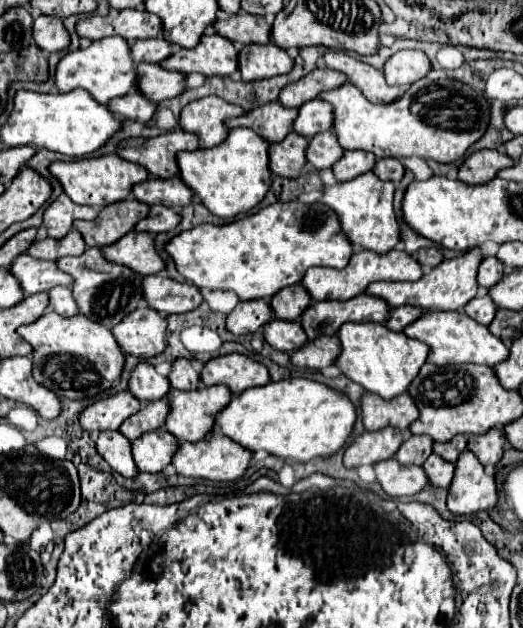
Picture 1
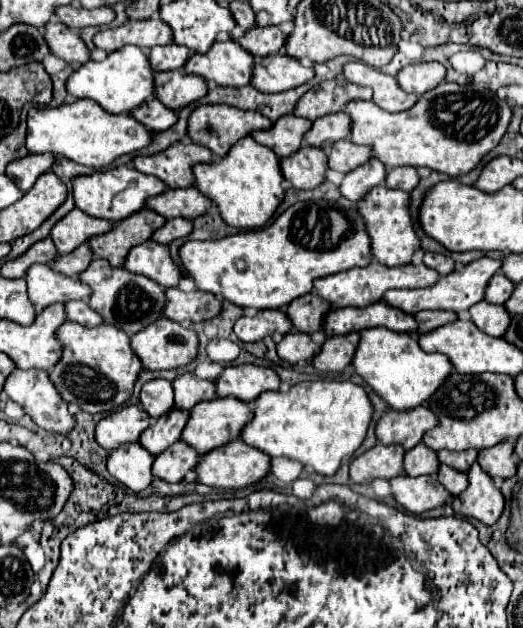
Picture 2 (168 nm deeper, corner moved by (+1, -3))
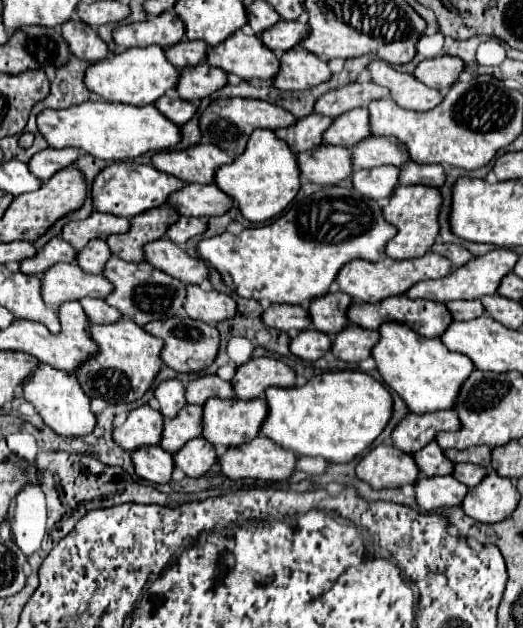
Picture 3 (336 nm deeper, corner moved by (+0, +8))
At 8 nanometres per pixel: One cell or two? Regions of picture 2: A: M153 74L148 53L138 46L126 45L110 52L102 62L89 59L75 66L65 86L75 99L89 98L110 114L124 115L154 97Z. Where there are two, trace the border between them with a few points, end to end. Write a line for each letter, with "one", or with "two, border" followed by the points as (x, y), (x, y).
A: one

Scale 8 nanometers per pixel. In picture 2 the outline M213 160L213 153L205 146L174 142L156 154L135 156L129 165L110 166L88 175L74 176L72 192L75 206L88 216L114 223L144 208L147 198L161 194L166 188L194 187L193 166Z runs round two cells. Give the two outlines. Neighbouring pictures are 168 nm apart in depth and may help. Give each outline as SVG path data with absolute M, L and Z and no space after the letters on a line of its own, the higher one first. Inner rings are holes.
M174 142L166 150L147 156L135 156L131 165L142 174L157 176L166 188L194 187L192 168L214 160L209 148L200 144Z
M133 165L110 166L88 175L74 176L72 192L75 206L94 218L102 218L114 223L145 207L147 198L161 194L166 187L157 176L142 174Z

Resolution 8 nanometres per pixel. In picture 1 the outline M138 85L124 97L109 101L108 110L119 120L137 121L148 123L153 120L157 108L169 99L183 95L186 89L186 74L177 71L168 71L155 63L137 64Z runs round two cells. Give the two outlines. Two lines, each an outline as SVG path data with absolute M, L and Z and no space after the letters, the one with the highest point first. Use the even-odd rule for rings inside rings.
M155 63L137 64L139 91L149 101L162 105L169 99L183 95L186 89L186 74L168 71Z
M136 86L124 97L109 101L107 107L119 120L148 123L153 120L159 106L142 96L141 91Z

